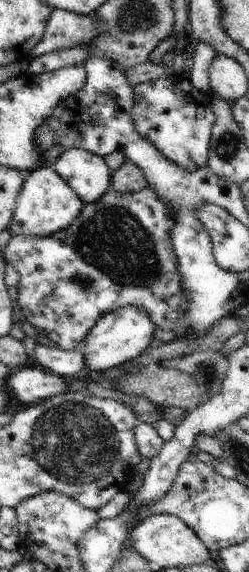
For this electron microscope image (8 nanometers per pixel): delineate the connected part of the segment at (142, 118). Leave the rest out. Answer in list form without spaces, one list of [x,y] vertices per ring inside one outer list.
[[[171,75],[167,79],[158,79],[136,85],[133,88],[133,95],[132,122],[136,132],[143,139],[152,143],[163,157],[172,160],[173,163],[185,170],[195,171],[197,168],[208,166],[210,137],[213,122],[216,120],[209,93],[200,92],[195,88],[188,75],[181,77]]]

